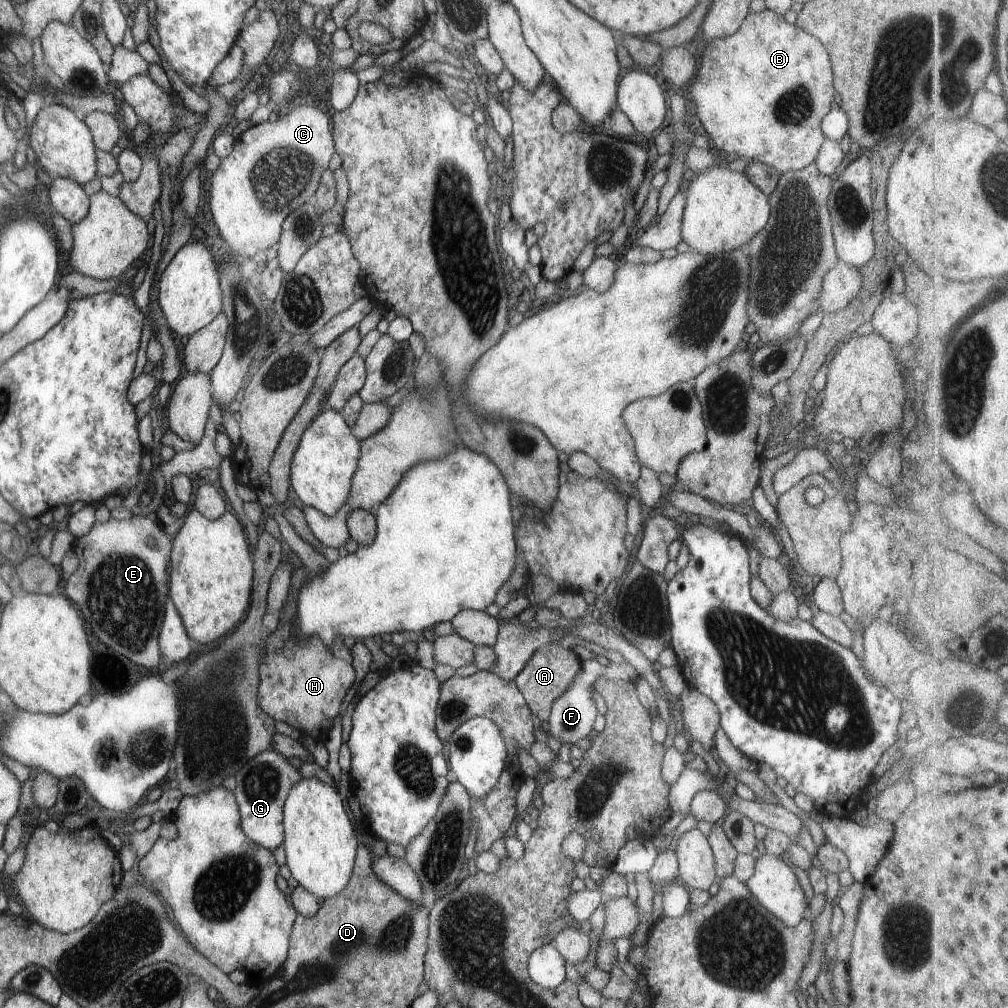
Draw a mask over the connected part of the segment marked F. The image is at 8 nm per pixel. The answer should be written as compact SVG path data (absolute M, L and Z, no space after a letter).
M593 659L585 660L581 663L579 674L570 682L570 685L551 703L550 713L548 716L549 735L560 744L571 744L577 742L579 738L590 737L594 731L592 726L596 717L595 703L593 698L595 695L591 693L593 683L597 677L605 677L610 679L624 679L632 683L639 676L636 668L631 664L625 663L609 663L606 667L601 666Z

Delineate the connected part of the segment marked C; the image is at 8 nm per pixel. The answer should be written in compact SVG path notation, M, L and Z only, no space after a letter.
M303 104L297 108L289 107L274 122L263 121L247 128L233 141L231 152L220 159L210 178L208 202L218 234L239 259L251 258L255 252L273 246L279 240L281 223L287 214L313 197L320 176L334 153L327 117L327 108L323 106Z

